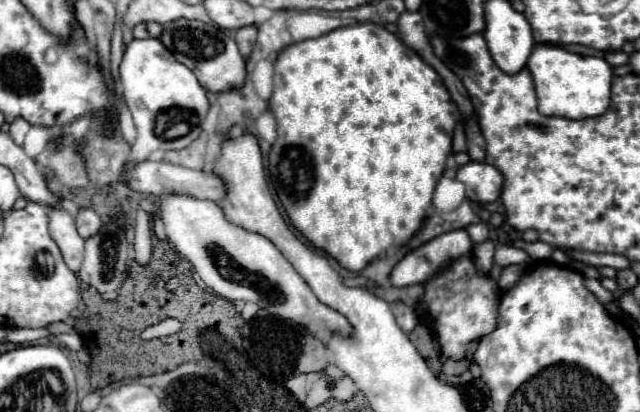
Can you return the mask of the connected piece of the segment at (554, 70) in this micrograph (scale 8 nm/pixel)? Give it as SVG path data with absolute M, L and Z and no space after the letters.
M536 45L528 69L532 71L538 95L538 111L542 115L566 117L566 119L586 119L600 117L610 107L610 83L612 69L602 57L582 57L560 47Z

